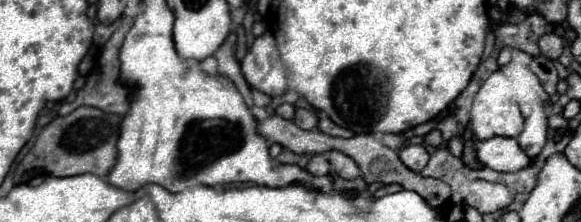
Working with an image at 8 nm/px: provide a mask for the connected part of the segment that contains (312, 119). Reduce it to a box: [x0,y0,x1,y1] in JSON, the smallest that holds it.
[294,108,318,130]

